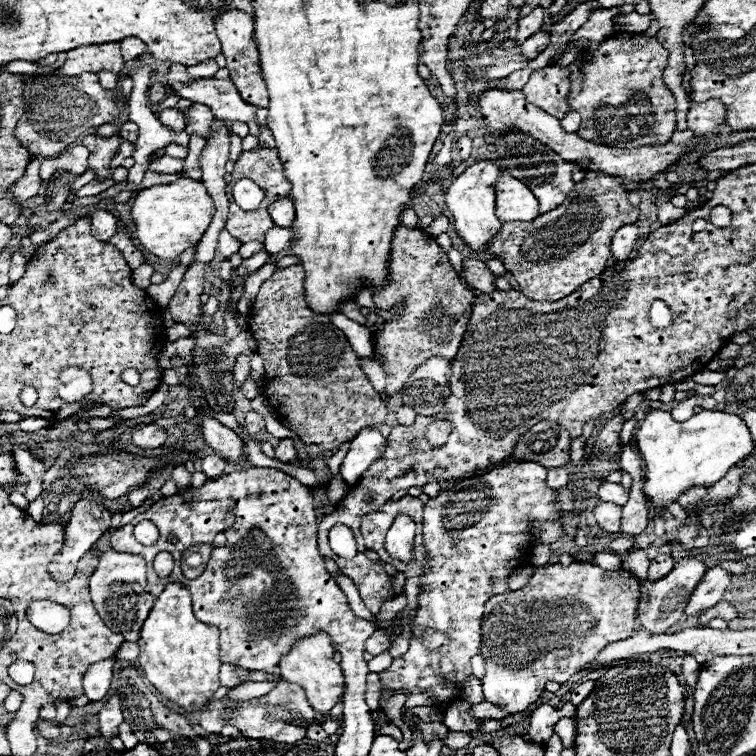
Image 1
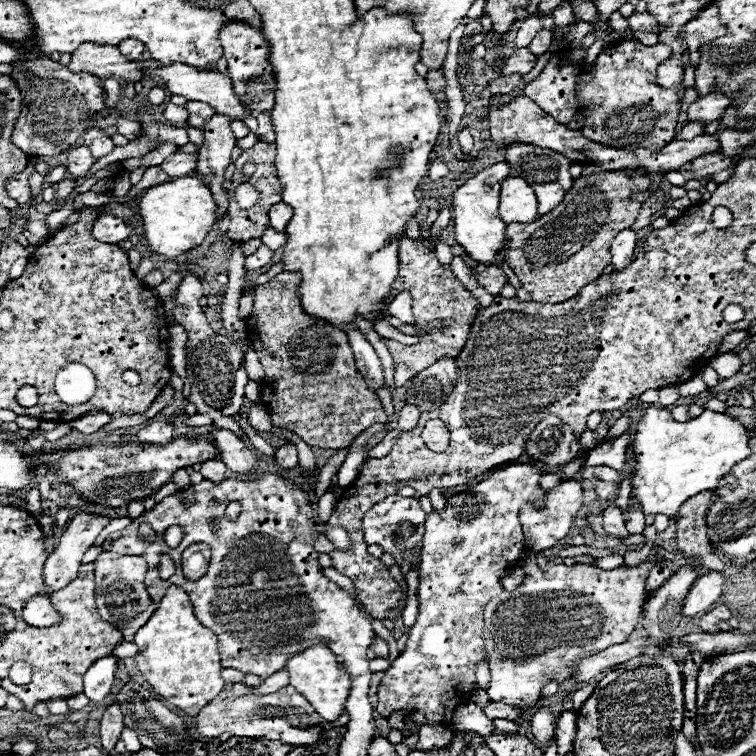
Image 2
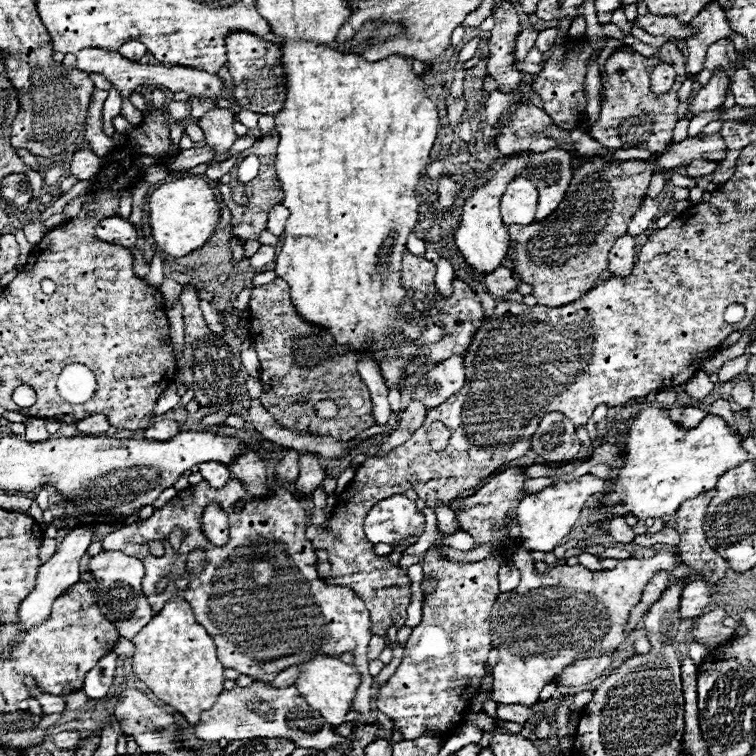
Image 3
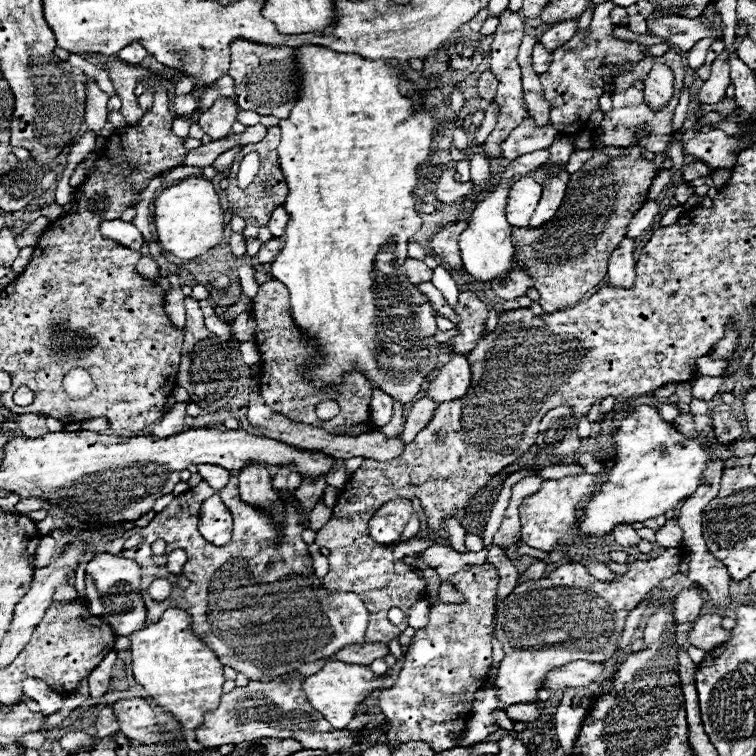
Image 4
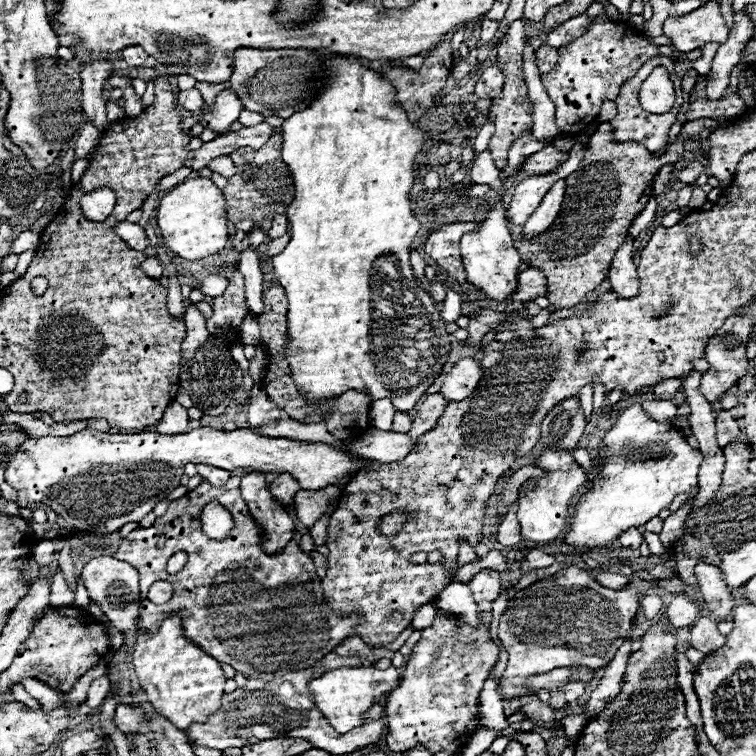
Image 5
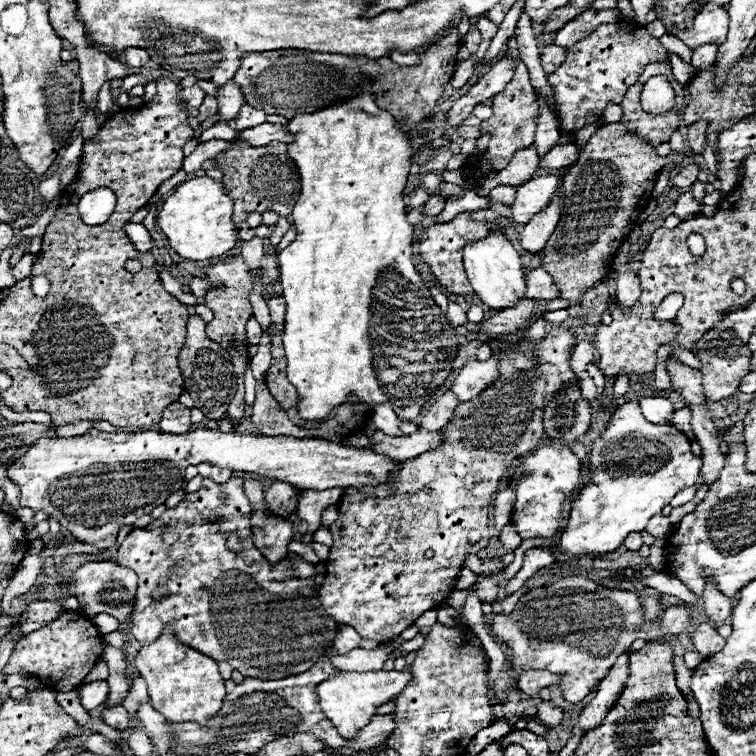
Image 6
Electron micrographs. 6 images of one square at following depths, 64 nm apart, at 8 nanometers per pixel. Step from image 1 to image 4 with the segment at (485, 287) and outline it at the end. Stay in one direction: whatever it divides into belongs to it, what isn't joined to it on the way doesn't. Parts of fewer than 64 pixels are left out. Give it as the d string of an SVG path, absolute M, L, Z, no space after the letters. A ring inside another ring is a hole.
M512 270L506 276L504 286L500 286L496 282L492 284L492 290L496 292L496 296L500 296L504 300L516 300L520 296L526 296L530 288L534 288L534 278L524 270Z

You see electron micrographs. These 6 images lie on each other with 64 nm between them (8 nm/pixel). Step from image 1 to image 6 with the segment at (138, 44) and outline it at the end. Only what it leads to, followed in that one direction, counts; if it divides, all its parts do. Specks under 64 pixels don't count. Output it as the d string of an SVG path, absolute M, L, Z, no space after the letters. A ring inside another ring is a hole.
M126 48L124 56L126 56L126 66L132 66L132 68L142 68L150 60L148 52L142 48Z

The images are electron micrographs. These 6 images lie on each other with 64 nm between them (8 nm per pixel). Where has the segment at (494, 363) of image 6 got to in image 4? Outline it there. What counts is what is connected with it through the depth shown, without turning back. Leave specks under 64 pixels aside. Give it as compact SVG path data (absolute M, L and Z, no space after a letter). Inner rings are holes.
M454 356L444 368L422 386L424 396L430 396L434 402L442 404L448 400L462 398L472 384L472 370L466 356Z

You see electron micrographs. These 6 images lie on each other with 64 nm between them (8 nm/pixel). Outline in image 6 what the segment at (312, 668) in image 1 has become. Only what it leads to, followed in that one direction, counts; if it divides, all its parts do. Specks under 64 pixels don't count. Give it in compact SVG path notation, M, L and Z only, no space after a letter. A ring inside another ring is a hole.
M380 670L380 672L340 672L334 678L318 684L316 692L320 696L320 706L328 720L336 726L342 738L352 740L364 726L370 724L376 710L392 700L400 690L404 690L412 680L410 672Z

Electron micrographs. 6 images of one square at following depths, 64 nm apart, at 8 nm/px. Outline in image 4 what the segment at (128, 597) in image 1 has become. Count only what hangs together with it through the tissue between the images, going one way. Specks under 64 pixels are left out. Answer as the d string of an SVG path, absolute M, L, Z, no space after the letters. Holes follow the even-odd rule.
M98 554L86 564L86 574L94 580L96 590L104 602L106 622L118 636L130 636L144 626L146 608L140 596L140 566L136 566L136 562L114 554Z

